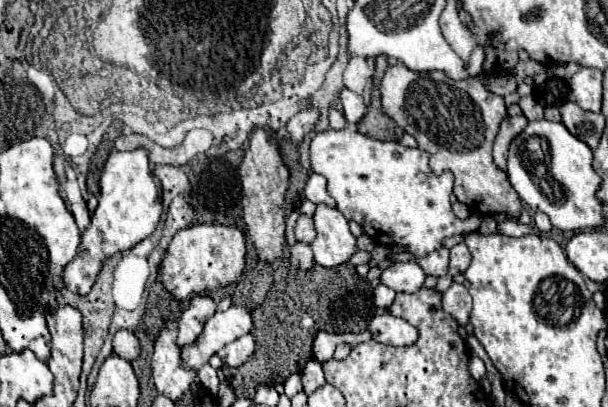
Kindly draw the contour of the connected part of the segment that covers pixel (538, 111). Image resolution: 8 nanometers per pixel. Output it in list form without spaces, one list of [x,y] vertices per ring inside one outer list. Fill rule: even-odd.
[[[527,96],[521,98],[519,106],[523,108],[523,114],[525,114],[529,120],[543,120],[543,106],[537,104],[531,96],[529,96],[529,98],[527,98]]]

